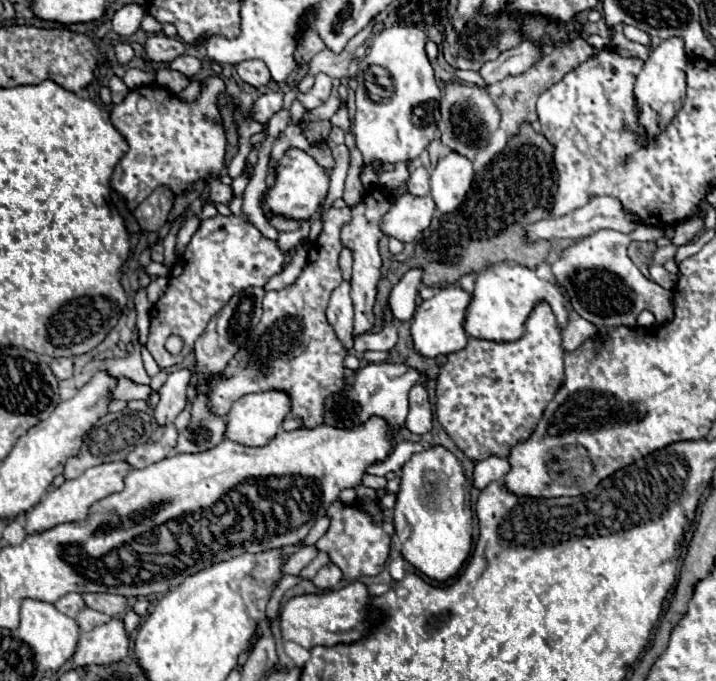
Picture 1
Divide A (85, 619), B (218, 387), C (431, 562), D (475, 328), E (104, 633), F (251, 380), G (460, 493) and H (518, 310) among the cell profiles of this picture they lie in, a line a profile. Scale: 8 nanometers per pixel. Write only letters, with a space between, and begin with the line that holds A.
A
B F
C G
D H
E

